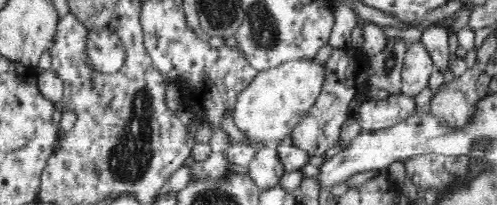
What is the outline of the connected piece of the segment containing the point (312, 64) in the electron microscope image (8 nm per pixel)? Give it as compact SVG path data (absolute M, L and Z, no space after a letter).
M298 59L257 72L256 78L250 82L251 86L238 96L233 112L235 126L256 146L276 145L282 140L289 139L298 122L317 102L325 86L326 74L327 66L313 59Z

